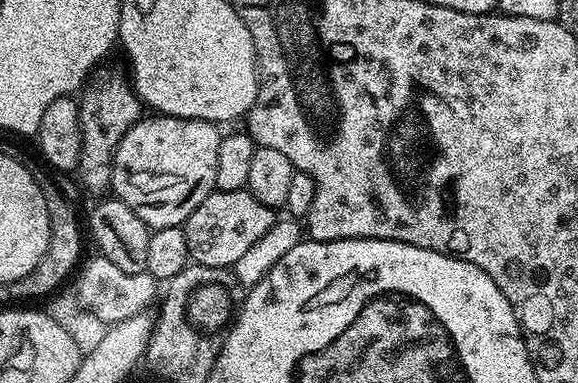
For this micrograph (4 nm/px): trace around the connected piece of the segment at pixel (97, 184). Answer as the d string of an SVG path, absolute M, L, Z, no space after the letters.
M102 64L93 70L80 90L77 101L81 146L75 173L76 176L81 176L82 183L89 189L110 188L113 180L113 156L117 145L123 139L123 135L127 135L127 131L131 131L134 123L140 121L143 116L141 100L137 98L126 70L116 69L109 64Z

